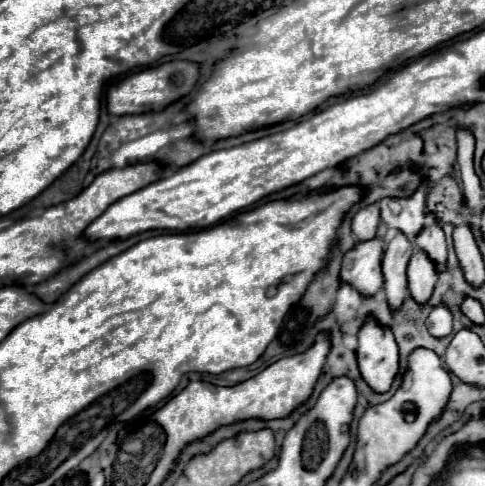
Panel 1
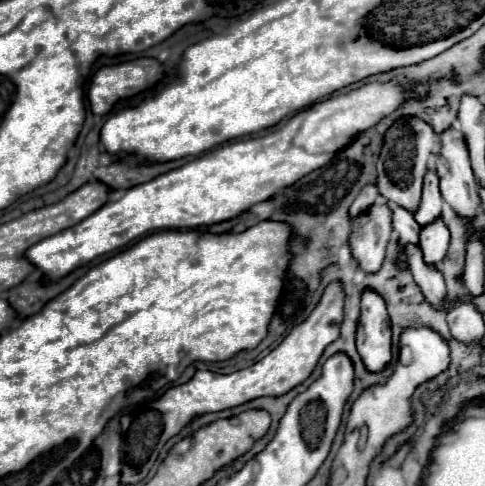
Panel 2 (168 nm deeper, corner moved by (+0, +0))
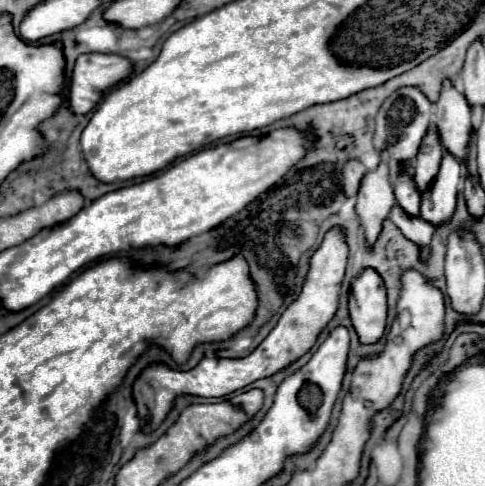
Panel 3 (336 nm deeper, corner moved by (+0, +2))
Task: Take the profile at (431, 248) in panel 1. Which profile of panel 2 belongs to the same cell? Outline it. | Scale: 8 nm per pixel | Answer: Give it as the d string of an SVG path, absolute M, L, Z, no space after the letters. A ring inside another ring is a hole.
M428 170L424 176L424 186L422 186L422 198L420 198L420 206L414 214L414 218L418 220L420 226L430 224L434 218L438 218L442 214L442 194L438 188L440 180L438 174L434 170Z

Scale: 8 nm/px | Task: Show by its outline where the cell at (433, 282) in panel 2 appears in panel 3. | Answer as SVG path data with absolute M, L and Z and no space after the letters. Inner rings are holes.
M394 206L390 220L402 230L402 234L406 234L406 238L410 238L410 242L414 242L420 248L420 258L422 262L430 260L430 240L434 234L434 226L422 218L410 218L408 214L402 212L400 206Z

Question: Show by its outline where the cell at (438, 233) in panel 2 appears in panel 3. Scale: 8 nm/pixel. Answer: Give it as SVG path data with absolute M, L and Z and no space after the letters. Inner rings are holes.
M446 154L436 180L422 194L420 218L426 218L426 222L434 222L434 226L446 224L452 218L456 208L458 178L460 178L460 164L454 156Z

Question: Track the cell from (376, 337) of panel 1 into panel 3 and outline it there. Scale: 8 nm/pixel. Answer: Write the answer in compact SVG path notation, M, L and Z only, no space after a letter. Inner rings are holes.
M366 268L352 282L348 308L360 342L378 342L386 328L386 288L376 270Z

